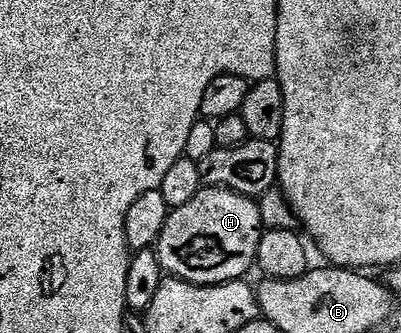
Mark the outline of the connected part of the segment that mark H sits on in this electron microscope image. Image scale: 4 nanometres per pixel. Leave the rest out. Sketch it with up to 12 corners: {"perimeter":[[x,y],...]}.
{"perimeter":[[203,187],[156,251],[190,284],[241,280],[263,234],[257,199]]}

